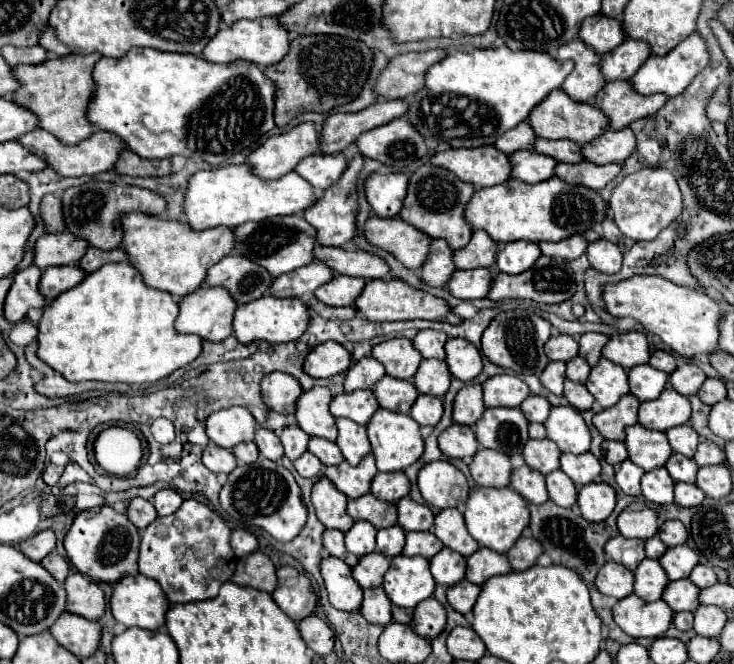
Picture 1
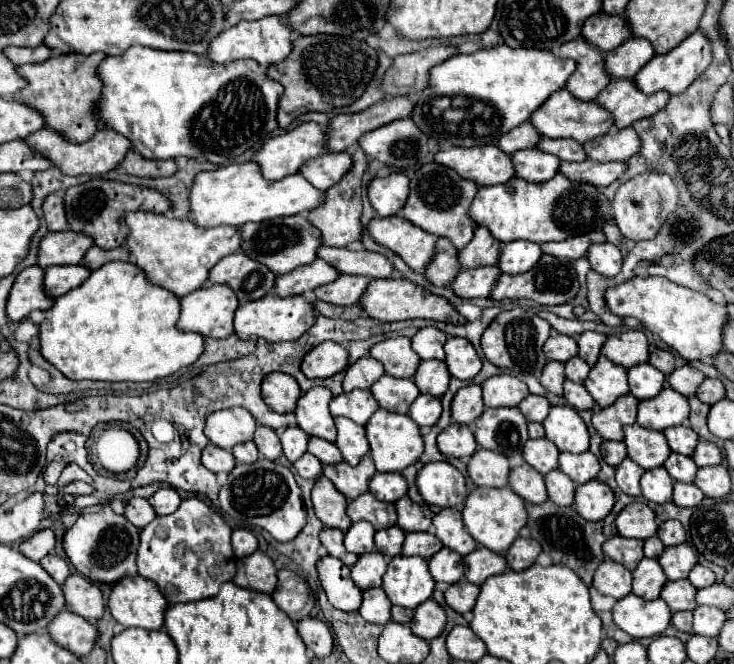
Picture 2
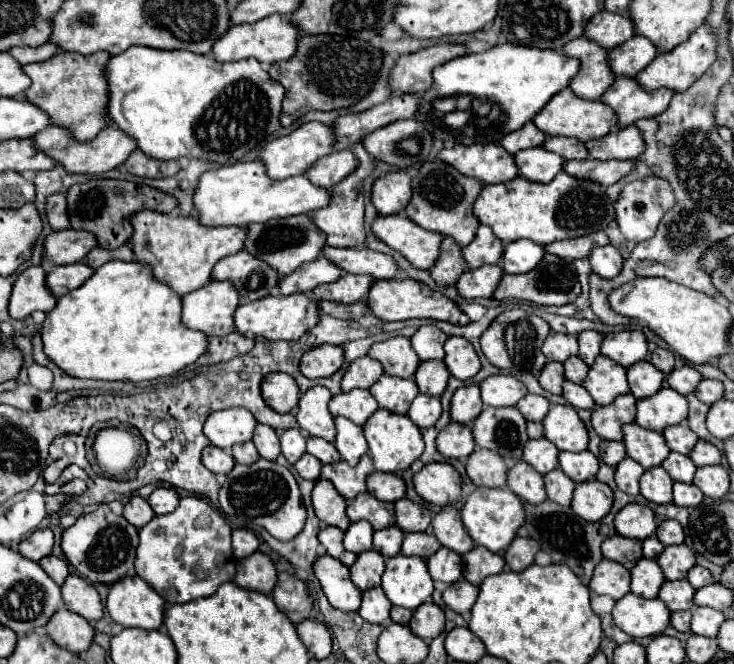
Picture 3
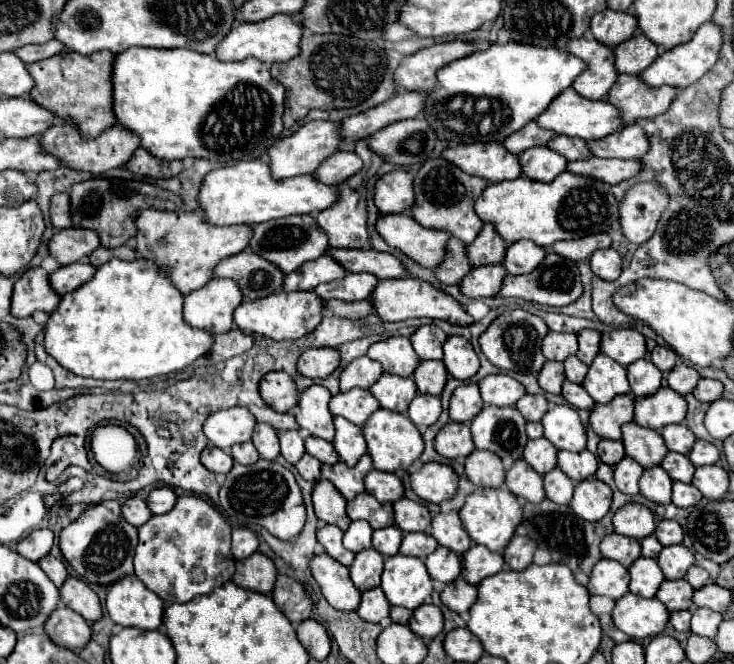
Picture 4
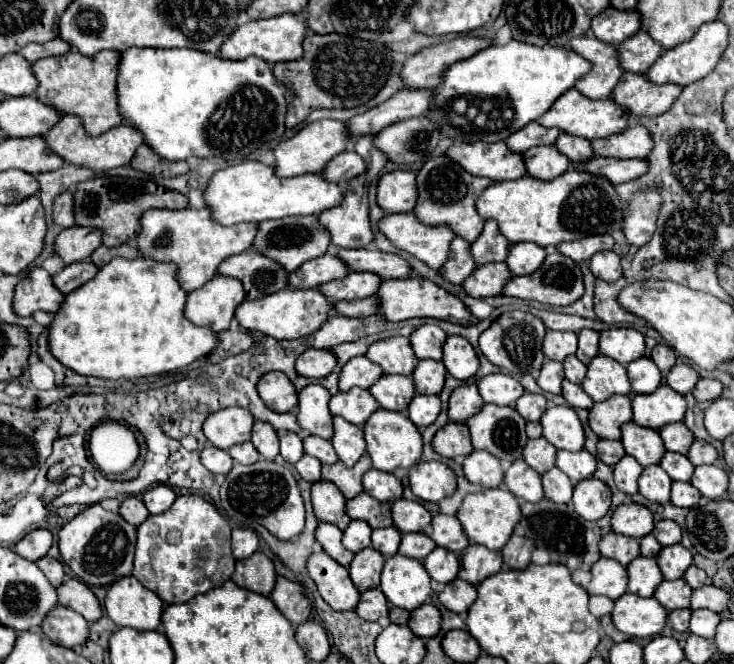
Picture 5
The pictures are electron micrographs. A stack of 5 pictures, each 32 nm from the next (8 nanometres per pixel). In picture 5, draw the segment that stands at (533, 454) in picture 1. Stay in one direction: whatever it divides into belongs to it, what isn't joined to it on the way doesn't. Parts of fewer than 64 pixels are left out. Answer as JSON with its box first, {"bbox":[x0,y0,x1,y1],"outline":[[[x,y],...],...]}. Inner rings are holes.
{"bbox":[524,438,556,474],"outline":[[[546,438],[528,440],[524,448],[524,460],[538,472],[544,474],[556,466],[556,448]]]}

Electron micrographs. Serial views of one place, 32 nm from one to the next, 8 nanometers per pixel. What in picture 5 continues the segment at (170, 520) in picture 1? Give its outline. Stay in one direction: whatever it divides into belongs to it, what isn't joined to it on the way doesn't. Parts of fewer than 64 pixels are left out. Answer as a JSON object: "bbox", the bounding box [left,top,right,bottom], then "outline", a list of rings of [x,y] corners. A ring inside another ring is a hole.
{"bbox":[134,494,234,604],"outline":[[[196,494],[178,496],[170,510],[150,516],[138,526],[134,576],[166,604],[188,602],[198,594],[222,586],[234,574],[230,526],[212,504]]]}

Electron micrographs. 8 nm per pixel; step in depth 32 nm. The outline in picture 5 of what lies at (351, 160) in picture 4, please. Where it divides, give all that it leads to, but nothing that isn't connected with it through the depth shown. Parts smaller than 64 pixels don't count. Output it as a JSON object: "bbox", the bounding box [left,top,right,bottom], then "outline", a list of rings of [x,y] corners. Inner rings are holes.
{"bbox":[320,150,366,184],"outline":[[[344,150],[340,152],[340,156],[332,158],[328,162],[328,168],[324,168],[324,172],[320,172],[328,182],[336,182],[336,184],[346,184],[348,180],[352,180],[354,176],[362,174],[366,170],[364,160],[352,152],[352,150]]]}

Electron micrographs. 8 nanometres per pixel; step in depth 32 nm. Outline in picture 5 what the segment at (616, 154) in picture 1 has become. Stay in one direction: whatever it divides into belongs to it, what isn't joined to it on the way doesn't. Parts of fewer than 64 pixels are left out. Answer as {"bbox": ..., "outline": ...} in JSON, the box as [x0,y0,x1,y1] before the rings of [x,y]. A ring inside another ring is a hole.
{"bbox":[592,124,652,158],"outline":[[[630,124],[624,132],[614,136],[592,140],[592,150],[596,156],[604,158],[646,158],[652,150],[652,136],[640,124]]]}

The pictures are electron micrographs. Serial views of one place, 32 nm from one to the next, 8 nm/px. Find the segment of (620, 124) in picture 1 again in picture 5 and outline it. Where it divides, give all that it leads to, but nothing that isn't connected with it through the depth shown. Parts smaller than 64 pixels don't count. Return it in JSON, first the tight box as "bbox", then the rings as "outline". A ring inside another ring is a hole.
{"bbox":[612,72,682,118],"outline":[[[624,72],[620,76],[620,82],[616,84],[612,92],[612,100],[626,108],[626,114],[630,118],[634,116],[656,116],[664,114],[672,102],[680,96],[682,86],[676,84],[648,84],[648,80],[642,74]]]}

